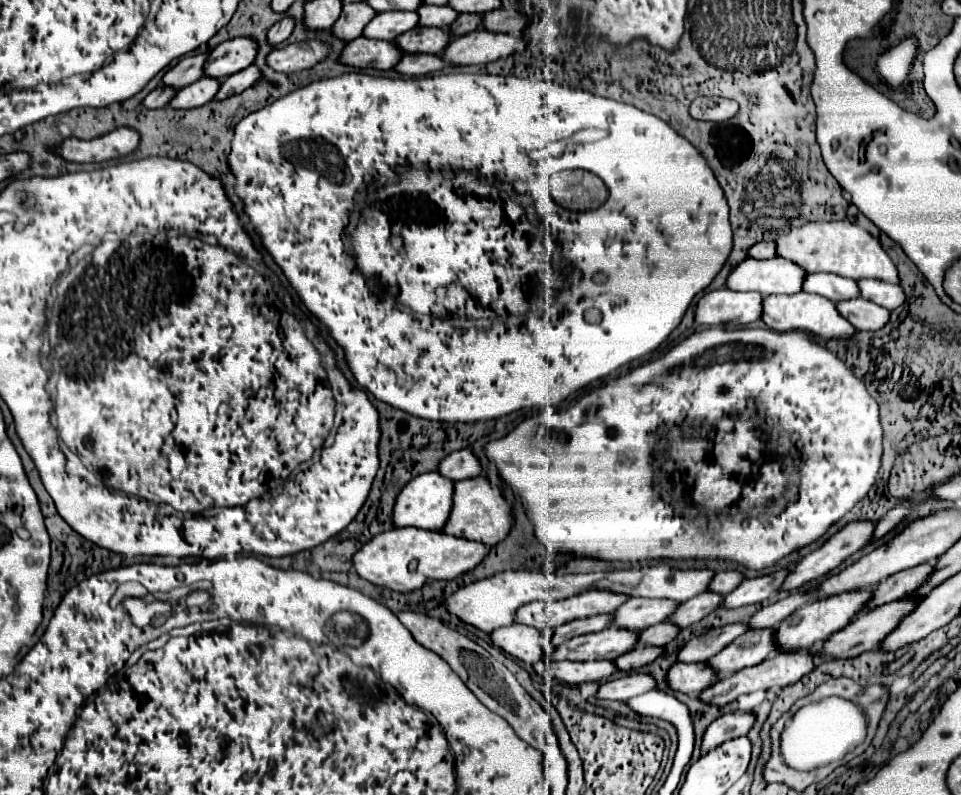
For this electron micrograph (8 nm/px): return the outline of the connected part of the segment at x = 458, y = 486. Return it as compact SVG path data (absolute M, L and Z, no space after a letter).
M472 477L468 481L464 479L460 483L454 483L452 511L450 511L450 517L448 517L446 525L440 531L446 533L446 535L452 535L452 537L478 541L478 543L484 543L484 545L492 547L508 535L510 525L512 525L510 505L504 499L502 491L492 487L486 477Z

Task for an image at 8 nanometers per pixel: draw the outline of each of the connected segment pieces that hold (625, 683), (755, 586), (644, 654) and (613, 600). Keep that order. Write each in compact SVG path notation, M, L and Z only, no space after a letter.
M632 673L620 679L606 681L598 687L596 697L598 699L610 699L610 701L628 701L636 695L642 695L650 689L654 689L656 683L652 683L652 677L646 673Z
M778 571L778 573L756 577L756 579L746 579L732 593L728 593L724 597L724 601L720 603L720 607L736 609L736 607L744 607L744 605L762 603L774 591L780 589L780 583L784 581L784 575L788 575L788 571Z
M640 643L630 649L628 653L620 655L618 659L614 659L616 667L622 669L622 671L632 671L632 669L640 669L648 663L652 663L656 659L656 655L660 655L660 647L640 647Z
M584 591L564 601L544 603L532 601L514 611L514 623L528 627L560 627L574 619L586 619L600 613L612 613L626 599L622 595L608 595L608 591Z

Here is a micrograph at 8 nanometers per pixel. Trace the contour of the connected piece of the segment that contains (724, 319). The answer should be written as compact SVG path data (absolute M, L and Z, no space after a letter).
M718 289L700 297L694 321L698 325L748 325L760 319L760 311L760 293L736 293L730 289Z

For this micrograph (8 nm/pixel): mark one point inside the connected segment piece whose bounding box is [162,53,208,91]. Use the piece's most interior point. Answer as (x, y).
(186, 71)

